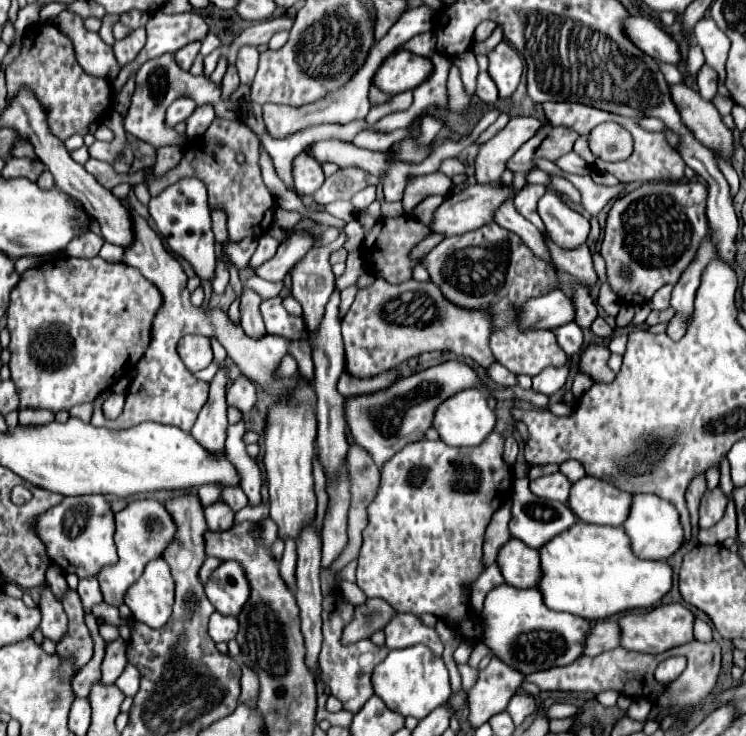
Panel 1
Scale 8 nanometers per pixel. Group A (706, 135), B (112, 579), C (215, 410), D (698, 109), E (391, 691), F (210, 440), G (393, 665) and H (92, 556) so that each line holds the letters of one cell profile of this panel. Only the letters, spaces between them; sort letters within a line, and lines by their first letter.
A D
B
C F
E G
H

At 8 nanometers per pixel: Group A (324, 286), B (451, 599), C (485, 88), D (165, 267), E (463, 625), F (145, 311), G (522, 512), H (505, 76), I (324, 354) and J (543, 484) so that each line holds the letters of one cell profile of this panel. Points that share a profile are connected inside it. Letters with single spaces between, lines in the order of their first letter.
A
B E
C
D
F
G
H
I
J

